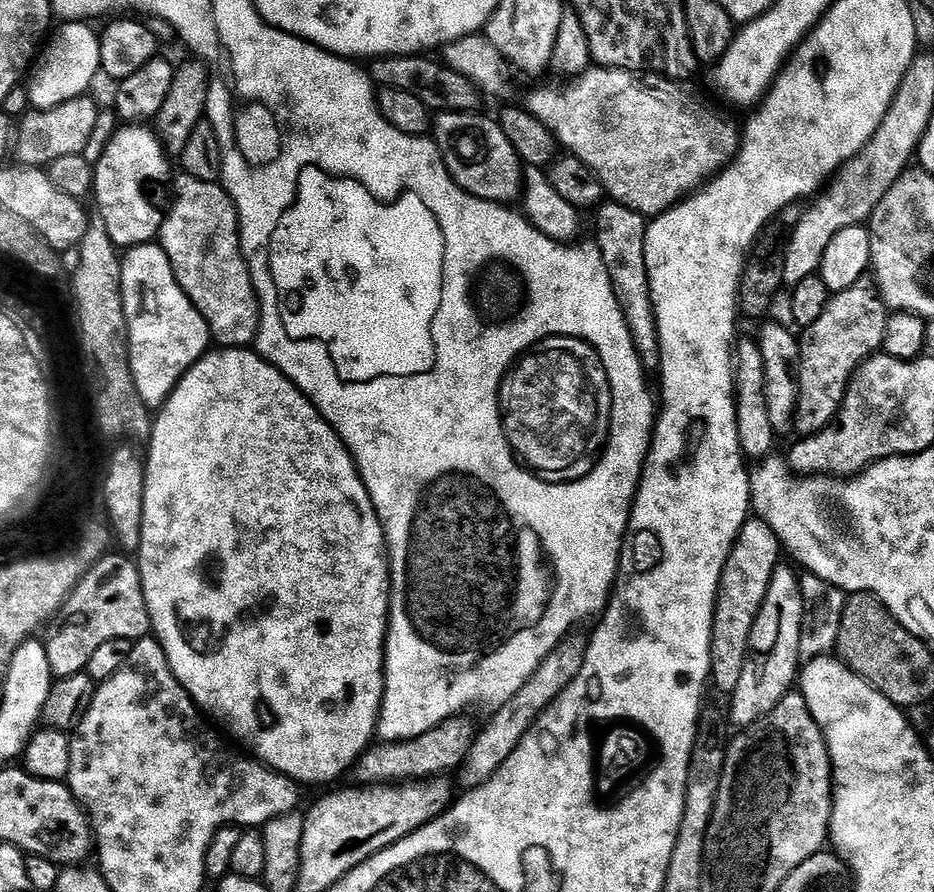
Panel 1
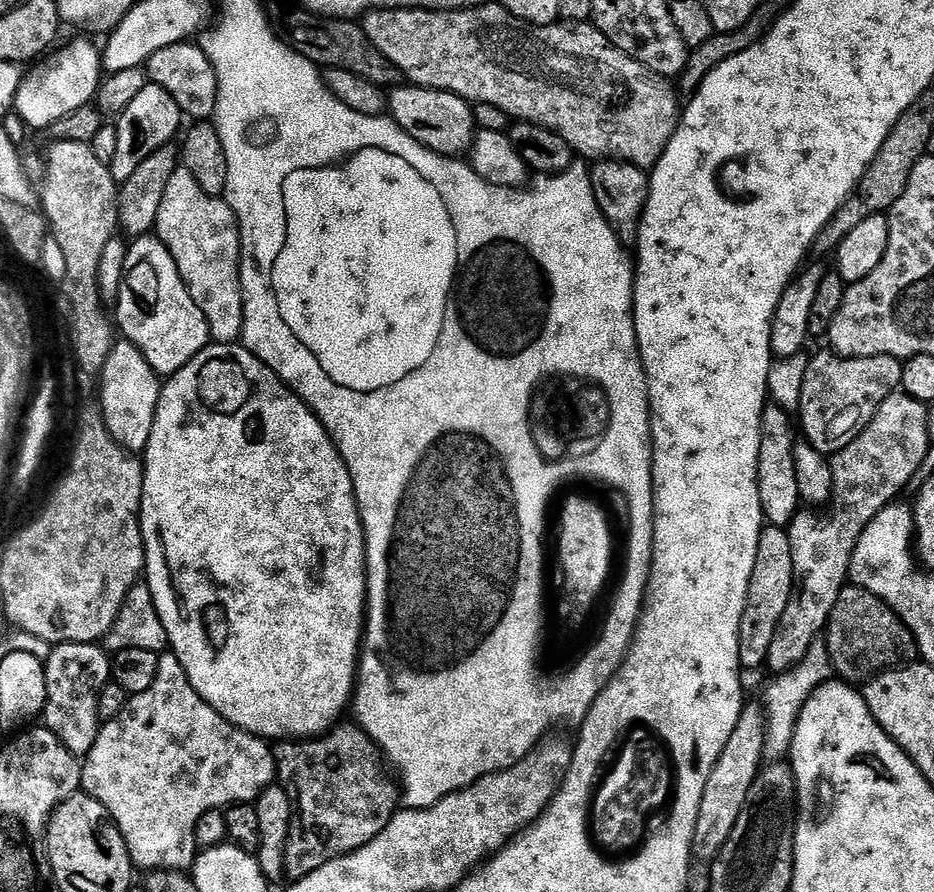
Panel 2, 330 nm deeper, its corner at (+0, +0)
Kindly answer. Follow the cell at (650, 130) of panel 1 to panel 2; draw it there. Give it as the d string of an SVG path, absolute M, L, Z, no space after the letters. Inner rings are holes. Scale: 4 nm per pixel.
M480 3L477 8L385 8L378 12L367 13L363 17L362 27L368 35L368 40L391 64L396 67L405 77L408 76L413 85L418 88L437 88L440 92L452 92L463 100L473 105L489 104L498 106L509 118L515 118L520 122L529 124L541 124L544 128L554 130L566 142L570 142L573 153L589 156L589 161L601 160L626 160L629 164L637 164L645 170L651 169L660 161L660 155L666 150L670 138L676 133L678 123L678 108L676 112L676 92L672 89L673 81L667 76L660 76L654 70L650 70L642 62L638 62L632 56L626 55L621 48L615 48L596 27L588 22L557 22L537 26L525 24L523 20L516 19L503 3L488 4Z

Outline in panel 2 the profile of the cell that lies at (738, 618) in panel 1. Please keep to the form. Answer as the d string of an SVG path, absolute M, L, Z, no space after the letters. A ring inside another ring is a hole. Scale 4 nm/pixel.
M765 526L762 538L758 538L758 558L754 562L754 574L750 578L750 590L738 630L738 658L741 669L763 669L767 665L770 642L774 642L778 622L782 622L782 614L786 614L786 606L792 600L795 586L794 553L790 551L787 531Z

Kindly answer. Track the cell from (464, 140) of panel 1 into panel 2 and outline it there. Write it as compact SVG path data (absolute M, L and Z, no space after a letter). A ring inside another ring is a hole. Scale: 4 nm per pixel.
M396 86L390 92L390 116L401 130L409 132L423 148L437 152L439 156L455 157L456 152L467 153L478 131L474 108L469 101L452 92L440 92L437 88Z

